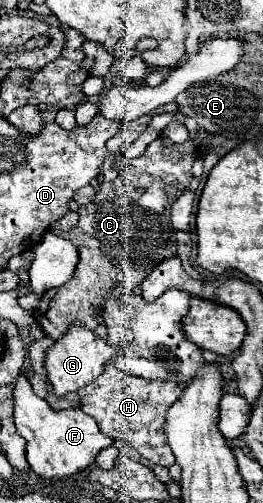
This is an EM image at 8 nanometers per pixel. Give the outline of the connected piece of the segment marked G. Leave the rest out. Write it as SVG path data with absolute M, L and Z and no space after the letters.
M73 324L71 330L61 340L57 340L45 356L45 368L47 368L47 376L51 380L51 386L53 386L53 394L65 396L69 392L77 392L79 388L87 386L89 382L93 382L93 378L97 378L97 374L101 374L101 370L115 356L115 352L117 352L117 348L109 346L93 330L85 330L81 324Z

